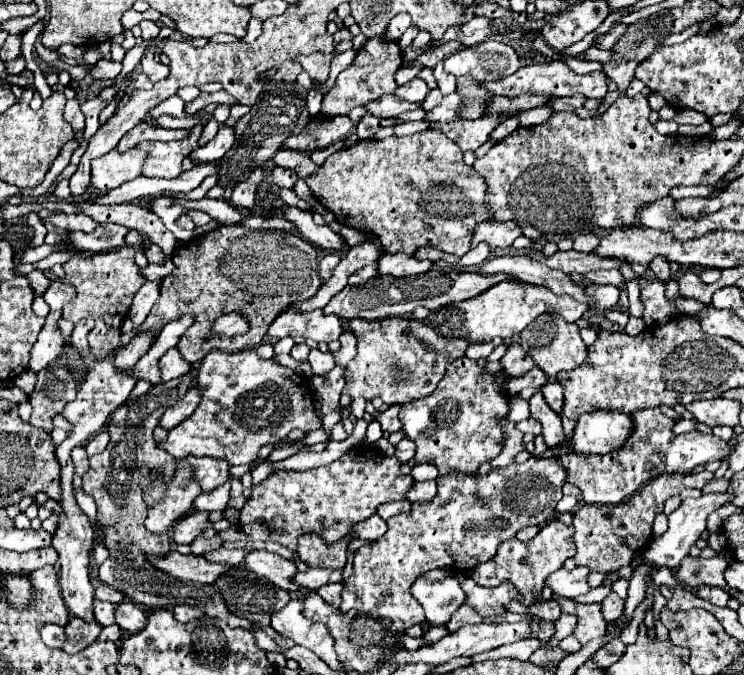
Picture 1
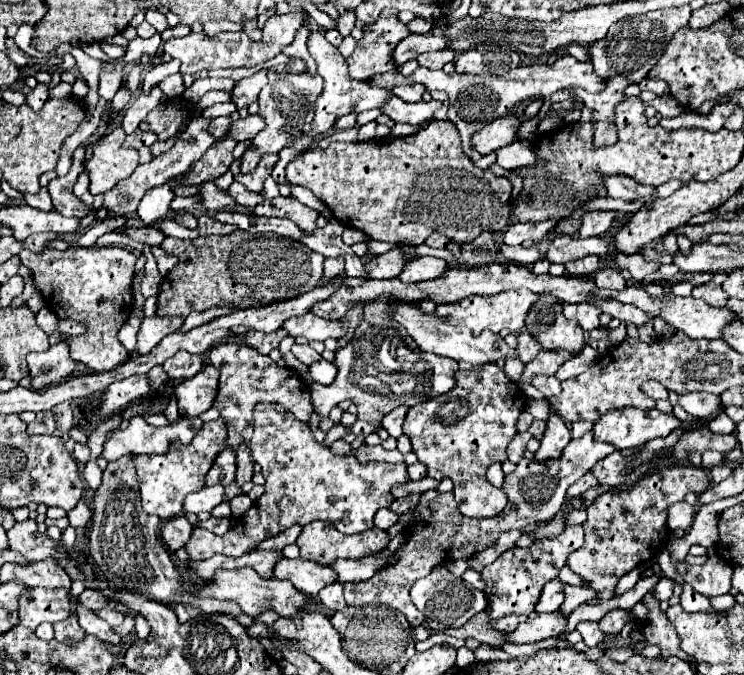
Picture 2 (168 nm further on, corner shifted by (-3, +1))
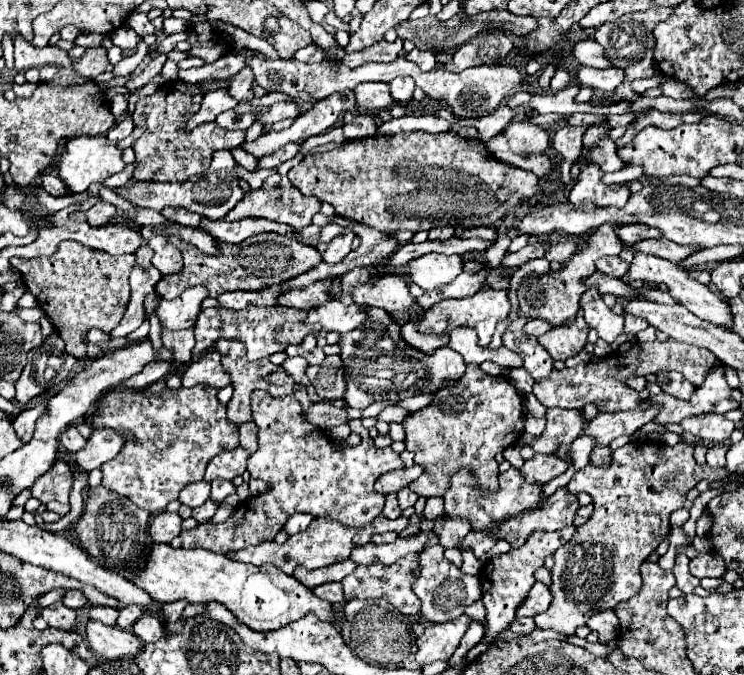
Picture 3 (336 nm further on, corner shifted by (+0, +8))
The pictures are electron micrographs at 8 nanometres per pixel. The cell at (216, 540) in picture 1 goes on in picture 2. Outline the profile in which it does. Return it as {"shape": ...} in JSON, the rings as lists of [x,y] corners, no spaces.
{"shape":[[[257,404],[253,418],[255,434],[249,448],[267,480],[265,494],[241,518],[237,518],[233,528],[223,536],[197,526],[185,544],[185,550],[193,560],[207,560],[213,554],[243,556],[255,550],[261,540],[277,536],[289,526],[305,526],[315,520],[329,522],[343,534],[365,532],[373,528],[375,512],[389,508],[395,500],[391,496],[391,486],[409,482],[405,462],[369,462],[363,466],[355,456],[337,456],[329,448],[317,444],[305,422],[297,420],[277,404]]]}

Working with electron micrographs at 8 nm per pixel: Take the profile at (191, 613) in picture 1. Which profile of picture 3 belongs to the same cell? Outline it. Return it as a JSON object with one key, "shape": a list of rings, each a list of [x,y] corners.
{"shape":[[[174,601],[174,603],[166,603],[166,605],[162,607],[162,611],[164,611],[164,619],[166,619],[168,623],[178,621],[186,605],[188,605],[188,601]]]}

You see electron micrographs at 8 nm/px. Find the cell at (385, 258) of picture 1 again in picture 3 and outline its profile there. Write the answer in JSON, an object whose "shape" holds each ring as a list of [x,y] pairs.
{"shape":[[[428,253],[408,263],[408,275],[416,285],[420,285],[426,291],[454,281],[454,277],[458,277],[460,273],[462,273],[460,255]]]}

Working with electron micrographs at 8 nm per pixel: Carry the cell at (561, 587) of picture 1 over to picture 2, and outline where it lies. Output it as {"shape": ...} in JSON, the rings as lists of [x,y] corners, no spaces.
{"shape":[[[559,578],[547,582],[543,592],[541,592],[541,600],[537,602],[535,612],[555,612],[561,606],[563,598],[565,598],[561,588],[563,588],[563,582]]]}

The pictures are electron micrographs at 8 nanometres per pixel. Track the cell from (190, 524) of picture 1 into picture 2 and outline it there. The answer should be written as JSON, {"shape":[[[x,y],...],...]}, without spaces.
{"shape":[[[175,516],[173,520],[163,522],[161,540],[171,552],[175,552],[185,546],[185,542],[191,538],[191,532],[193,532],[193,526],[189,524],[189,520],[185,516]]]}

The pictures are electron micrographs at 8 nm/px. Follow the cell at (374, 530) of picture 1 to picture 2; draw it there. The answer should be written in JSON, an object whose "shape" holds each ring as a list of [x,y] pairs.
{"shape":[[[383,508],[383,510],[379,510],[377,514],[375,514],[375,526],[379,528],[383,528],[383,530],[389,530],[395,522],[399,520],[399,516],[393,512],[393,510],[389,510],[389,508]]]}

